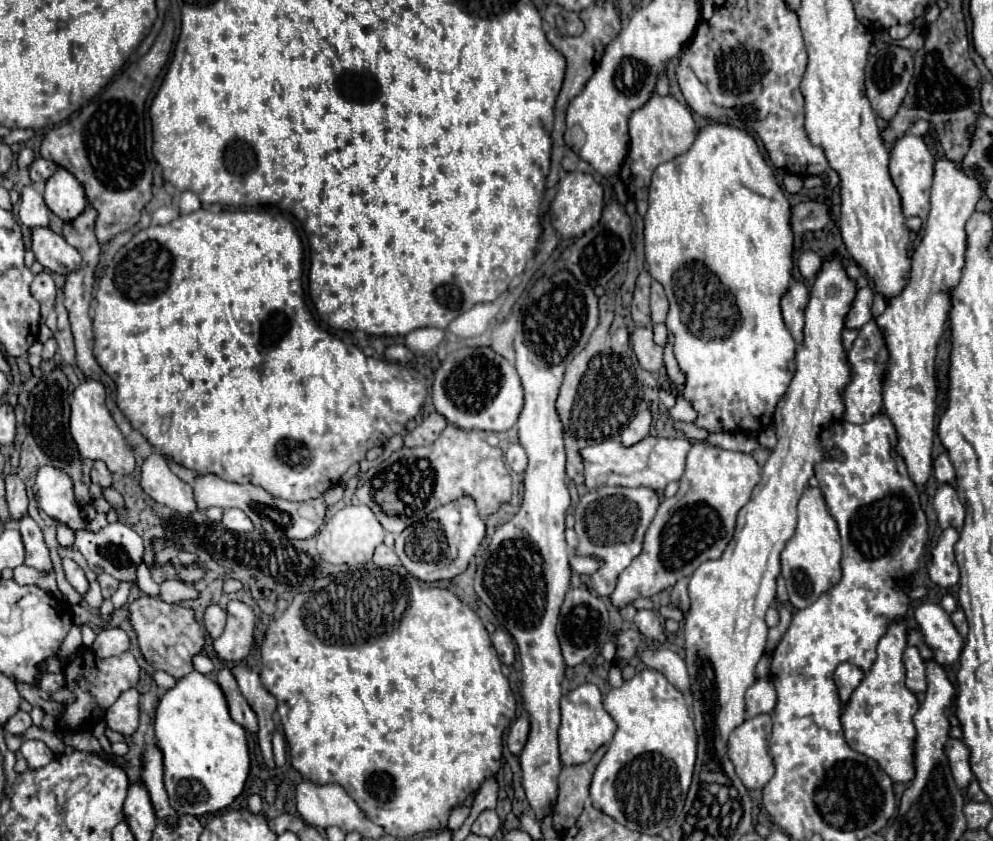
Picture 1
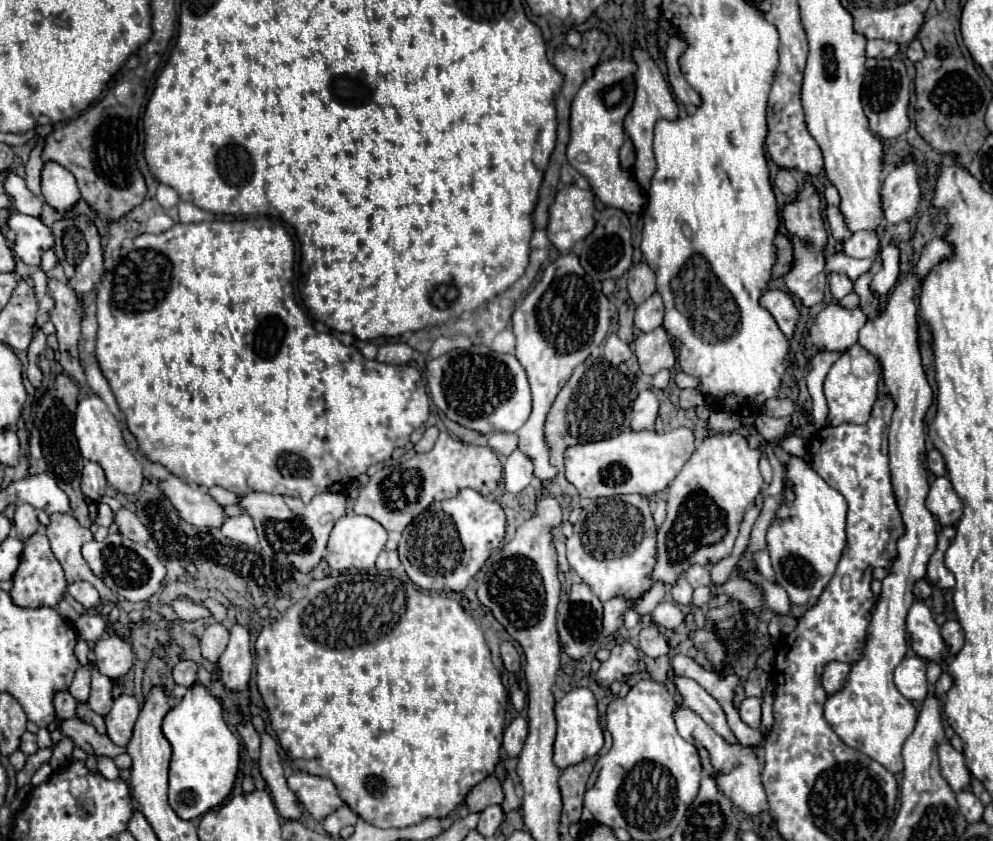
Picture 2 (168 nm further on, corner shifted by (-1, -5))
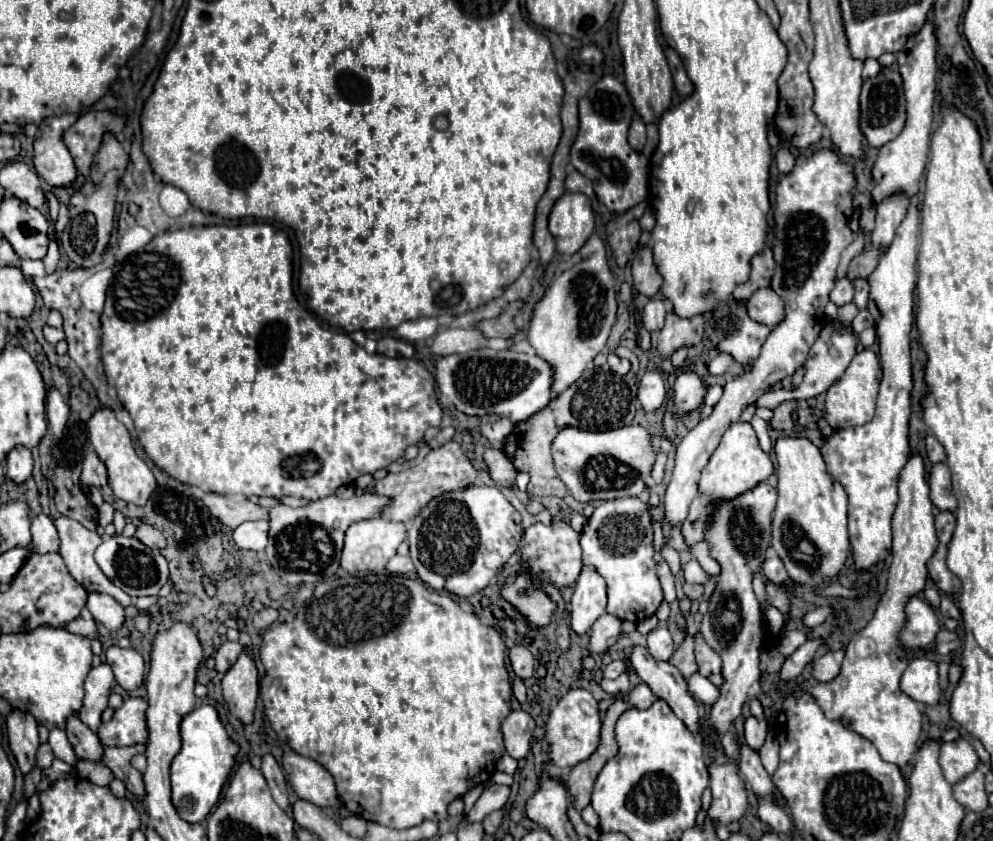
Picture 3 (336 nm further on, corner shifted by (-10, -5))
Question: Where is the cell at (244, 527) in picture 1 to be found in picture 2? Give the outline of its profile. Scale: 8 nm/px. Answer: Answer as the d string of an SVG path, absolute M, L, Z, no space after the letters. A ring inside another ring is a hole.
M242 514L242 516L236 516L236 518L226 518L220 530L226 538L230 538L238 544L246 544L246 546L258 544L254 522L248 514Z

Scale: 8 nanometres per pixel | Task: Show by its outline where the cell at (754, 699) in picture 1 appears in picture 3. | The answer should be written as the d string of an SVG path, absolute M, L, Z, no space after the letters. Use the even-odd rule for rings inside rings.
M747 718L745 720L745 742L749 748L759 750L765 742L767 736L767 722L765 720L757 720L757 718Z

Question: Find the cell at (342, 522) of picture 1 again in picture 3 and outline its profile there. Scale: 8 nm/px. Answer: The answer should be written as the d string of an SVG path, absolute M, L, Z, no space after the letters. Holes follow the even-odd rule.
M373 518L373 520L361 520L349 526L344 538L344 546L340 557L340 565L349 572L383 572L389 558L395 556L397 546L407 538L407 526L403 522L391 522L385 518Z

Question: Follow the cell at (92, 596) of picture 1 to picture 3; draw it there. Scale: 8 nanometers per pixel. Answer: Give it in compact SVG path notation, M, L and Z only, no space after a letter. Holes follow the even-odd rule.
M67 516L57 518L57 520L55 520L55 528L57 528L59 538L61 538L59 554L63 556L69 574L71 574L71 576L73 576L73 578L75 578L87 592L109 594L109 596L113 596L121 606L129 606L129 604L131 604L131 598L129 598L123 590L119 590L119 588L117 588L117 586L115 586L115 584L113 584L113 582L99 570L99 566L97 566L95 560L93 560L93 552L95 552L95 548L101 544L101 538L97 536L97 532L87 530L83 524L79 524L79 522L75 522L75 520L67 518Z

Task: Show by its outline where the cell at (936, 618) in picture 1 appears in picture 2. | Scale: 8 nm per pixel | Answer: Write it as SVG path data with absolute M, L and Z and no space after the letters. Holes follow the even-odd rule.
M914 602L908 610L906 626L912 638L912 648L920 658L942 664L948 658L948 644L940 634L940 626L934 620L932 610L925 602Z

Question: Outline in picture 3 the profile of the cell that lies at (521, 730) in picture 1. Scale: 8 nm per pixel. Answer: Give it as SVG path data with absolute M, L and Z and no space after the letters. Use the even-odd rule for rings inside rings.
M513 710L501 724L507 754L513 756L515 760L525 758L525 754L529 752L533 730L535 730L535 722L531 714L527 714L525 710Z

